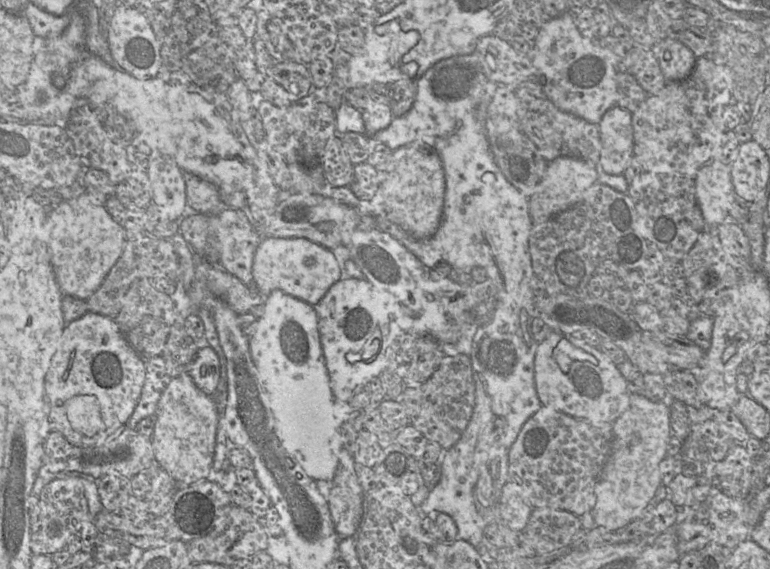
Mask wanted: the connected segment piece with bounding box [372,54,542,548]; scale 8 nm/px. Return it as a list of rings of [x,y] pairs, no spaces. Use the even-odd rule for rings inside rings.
[[[459,55],[443,59],[430,67],[417,81],[417,93],[411,109],[402,116],[393,116],[393,119],[388,127],[378,131],[372,136],[372,139],[385,144],[392,150],[407,144],[425,144],[440,158],[445,179],[444,204],[441,220],[437,230],[431,237],[425,239],[416,238],[403,230],[400,226],[388,220],[385,215],[373,216],[375,220],[375,227],[391,235],[402,243],[420,260],[425,267],[435,267],[435,265],[439,262],[447,262],[453,268],[462,270],[466,273],[469,273],[473,267],[482,267],[487,273],[487,278],[491,279],[496,286],[496,307],[494,314],[489,322],[478,327],[473,337],[470,354],[468,355],[472,366],[472,376],[475,384],[475,405],[472,416],[461,438],[454,446],[445,452],[442,459],[440,480],[429,490],[427,496],[420,505],[420,509],[425,515],[434,516],[437,512],[449,515],[456,523],[458,529],[458,539],[470,543],[475,548],[482,542],[483,530],[488,524],[492,522],[501,523],[499,520],[498,505],[502,488],[507,480],[509,452],[525,422],[542,406],[537,395],[534,381],[534,359],[539,343],[534,340],[531,332],[531,323],[534,317],[536,317],[534,296],[531,289],[531,280],[534,272],[532,270],[531,256],[529,252],[529,236],[533,223],[529,215],[527,197],[511,183],[509,183],[496,165],[490,152],[490,144],[485,133],[485,120],[487,107],[489,106],[493,96],[494,88],[496,88],[496,85],[487,81],[476,55]]]

